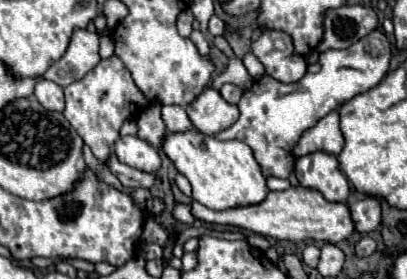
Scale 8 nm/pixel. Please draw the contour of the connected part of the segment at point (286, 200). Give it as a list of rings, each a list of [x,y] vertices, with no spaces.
[[[290,187],[286,191],[270,191],[266,199],[258,205],[244,205],[238,209],[224,209],[224,211],[212,211],[204,207],[198,201],[190,203],[192,215],[206,223],[216,225],[236,225],[248,231],[254,231],[264,237],[272,239],[286,239],[286,241],[328,241],[328,243],[340,243],[346,237],[354,233],[354,225],[350,219],[348,205],[344,203],[330,203],[326,201],[318,191],[304,189],[304,187]]]

